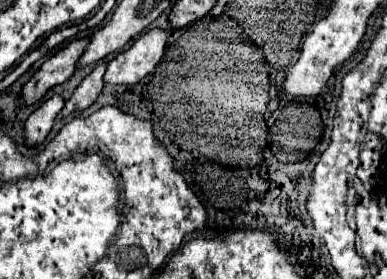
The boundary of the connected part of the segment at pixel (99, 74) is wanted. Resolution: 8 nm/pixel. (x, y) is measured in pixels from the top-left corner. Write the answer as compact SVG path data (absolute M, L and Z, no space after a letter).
M101 61L83 81L81 85L75 89L75 93L71 95L71 99L65 103L63 111L59 117L65 117L65 115L71 115L75 111L81 111L81 109L87 109L91 103L95 103L95 99L99 97L105 81L103 81L103 75L105 75L105 69L107 69L107 63Z

